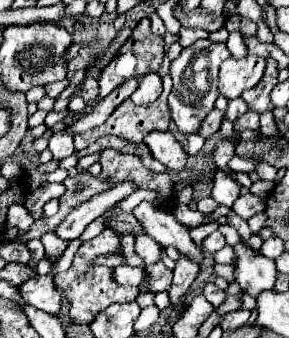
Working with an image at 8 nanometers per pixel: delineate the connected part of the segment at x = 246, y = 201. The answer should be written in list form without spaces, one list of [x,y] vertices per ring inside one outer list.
[[[252,193],[240,195],[240,197],[236,199],[236,203],[232,205],[232,211],[234,211],[236,215],[240,215],[242,219],[250,219],[252,215],[256,215],[256,213],[260,213],[260,211],[264,211],[264,209],[266,209],[264,199],[262,199],[262,197],[256,197],[256,195],[252,195]]]

